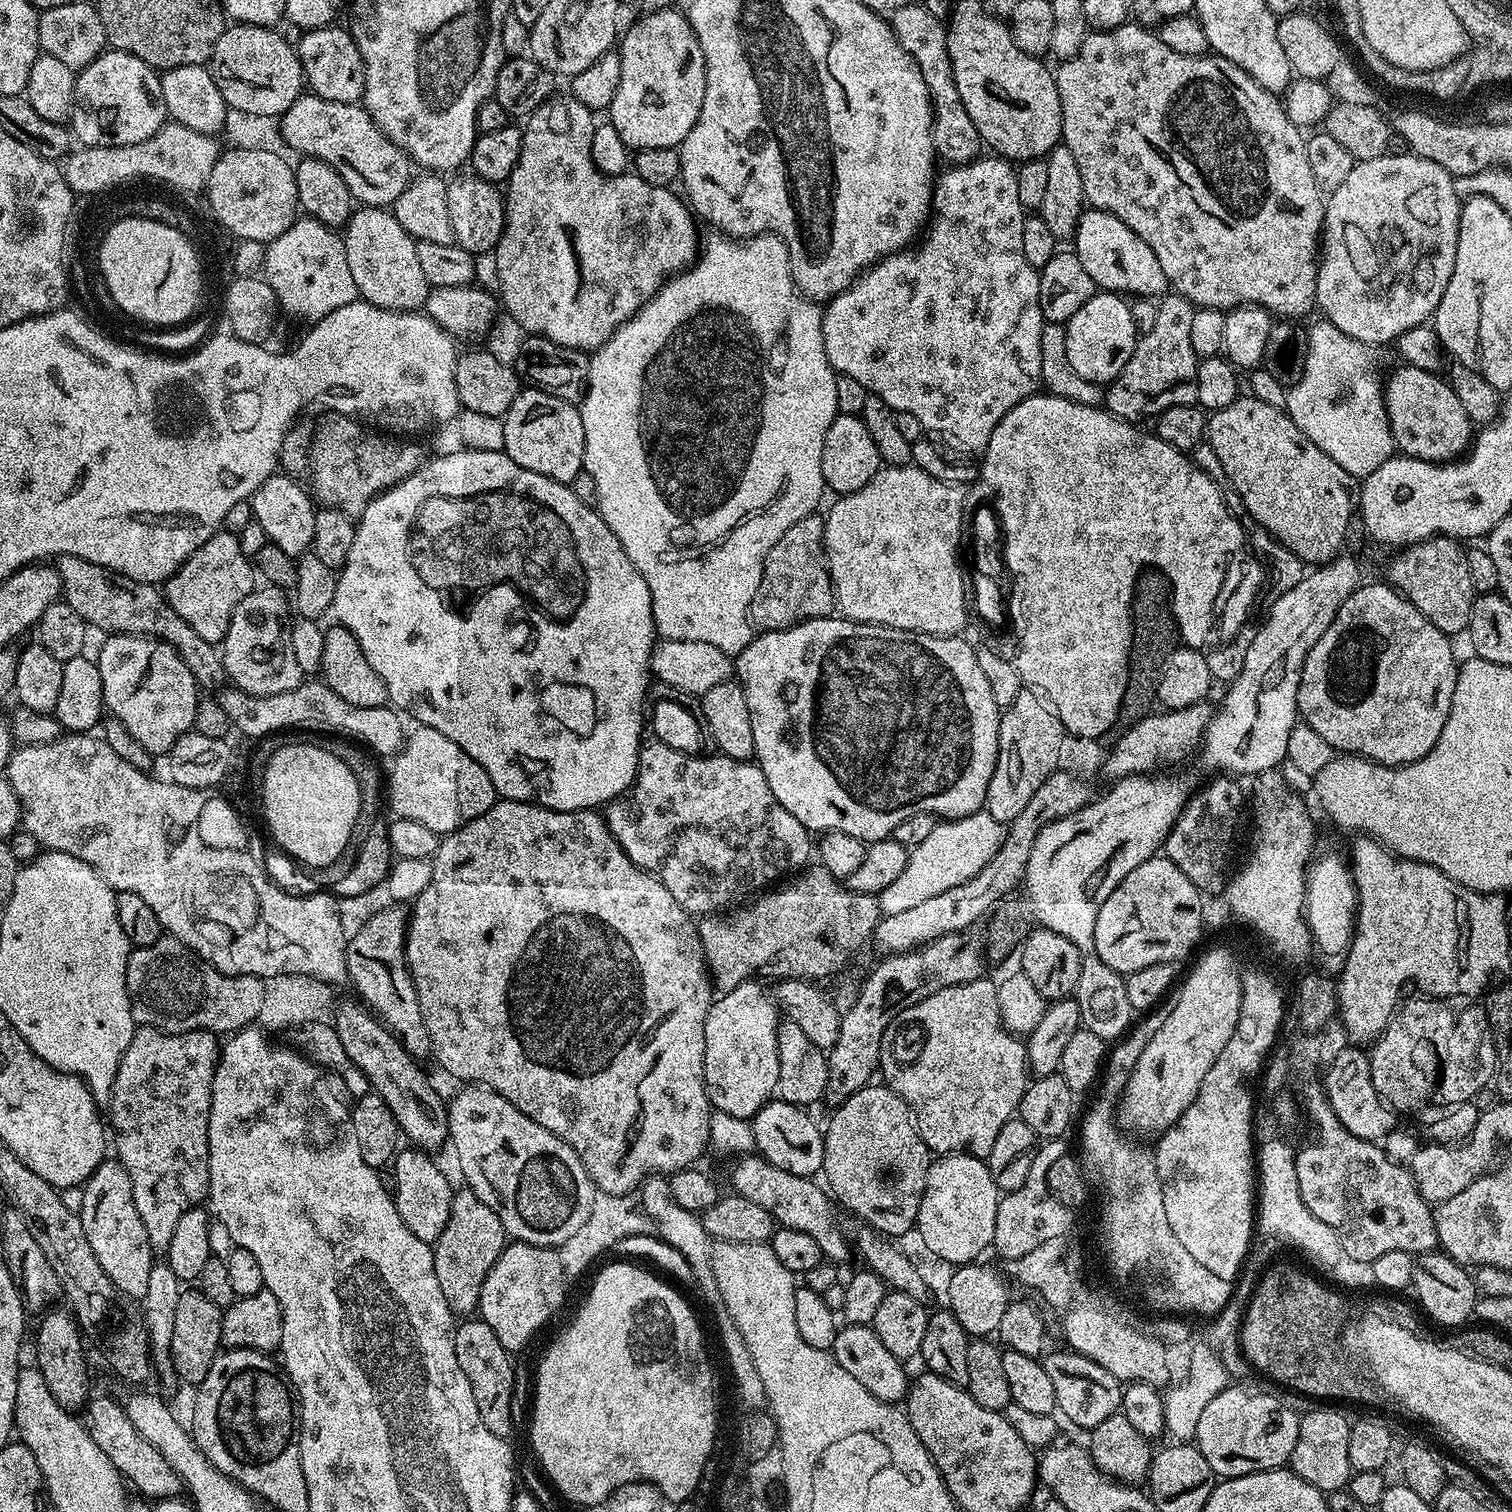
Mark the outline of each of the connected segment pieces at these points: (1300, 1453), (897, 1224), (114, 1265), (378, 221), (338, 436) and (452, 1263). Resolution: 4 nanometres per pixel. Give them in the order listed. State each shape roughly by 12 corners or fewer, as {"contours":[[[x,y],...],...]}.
{"contours":[[[1332,1406],[1300,1416],[1290,1470],[1343,1492],[1352,1424]],[[869,1083],[828,1120],[826,1188],[867,1227],[916,1227],[932,1165]],[[106,1158],[80,1221],[117,1293],[143,1301],[154,1250],[130,1174]],[[357,207],[342,235],[359,299],[423,309],[417,241],[388,208]],[[350,416],[315,425],[310,492],[358,518],[426,463]],[[453,1191],[434,1274],[453,1313],[477,1311],[506,1247],[500,1216]]]}

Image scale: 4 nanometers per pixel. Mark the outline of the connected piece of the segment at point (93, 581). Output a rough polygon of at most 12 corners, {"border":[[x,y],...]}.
{"border":[[57,557],[63,603],[93,629],[164,640],[201,689],[225,683],[217,645],[157,585]]}

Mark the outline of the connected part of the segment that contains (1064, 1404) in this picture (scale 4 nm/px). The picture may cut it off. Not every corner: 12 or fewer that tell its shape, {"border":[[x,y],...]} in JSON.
{"border":[[1071,1350],[1042,1360],[1056,1407],[1091,1430],[1121,1411],[1122,1381]]}

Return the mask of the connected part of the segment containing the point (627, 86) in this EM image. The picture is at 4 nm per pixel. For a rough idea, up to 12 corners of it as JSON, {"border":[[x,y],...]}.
{"border":[[683,11],[618,40],[610,123],[630,150],[676,148],[706,98]]}

